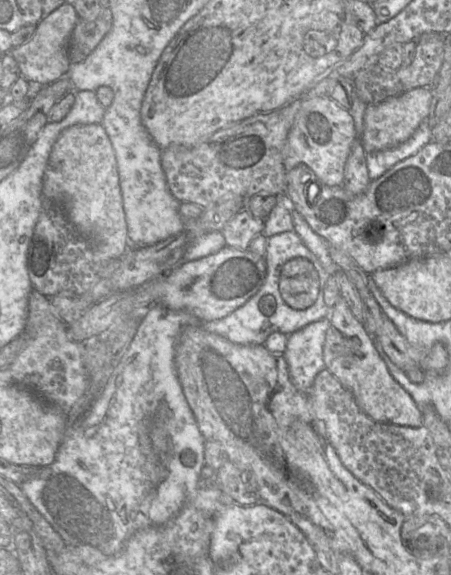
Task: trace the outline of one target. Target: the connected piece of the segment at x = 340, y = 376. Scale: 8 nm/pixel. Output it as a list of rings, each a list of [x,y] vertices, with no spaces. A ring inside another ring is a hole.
[[[341,296],[331,308],[327,319],[329,328],[323,347],[325,369],[353,394],[359,408],[374,421],[412,428],[421,427],[423,418],[420,408],[391,376],[374,346],[374,339],[353,316]]]

